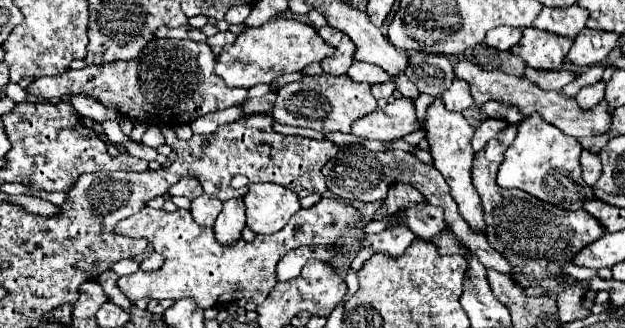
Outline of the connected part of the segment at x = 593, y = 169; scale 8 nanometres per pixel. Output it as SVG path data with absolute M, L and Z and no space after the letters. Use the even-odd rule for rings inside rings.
M583 151L579 163L581 163L581 171L583 171L583 173L581 173L583 181L585 181L587 185L593 185L593 183L601 177L601 161L599 161L599 157L593 155L593 153Z

